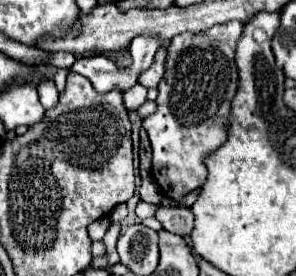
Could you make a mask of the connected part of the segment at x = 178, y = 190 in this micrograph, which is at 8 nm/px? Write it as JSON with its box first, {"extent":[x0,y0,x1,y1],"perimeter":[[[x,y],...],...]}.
{"extent":[142,20,244,200],"perimeter":[[[232,20],[226,24],[214,26],[202,34],[184,32],[168,44],[166,72],[162,82],[158,84],[158,90],[160,90],[156,98],[158,110],[152,116],[148,116],[142,124],[152,144],[152,178],[160,186],[162,194],[172,200],[180,200],[192,190],[204,186],[208,176],[204,158],[228,140],[228,118],[232,110],[232,98],[238,90],[238,70],[234,62],[234,54],[236,54],[234,50],[242,36],[242,28],[244,26],[238,20]]]}

